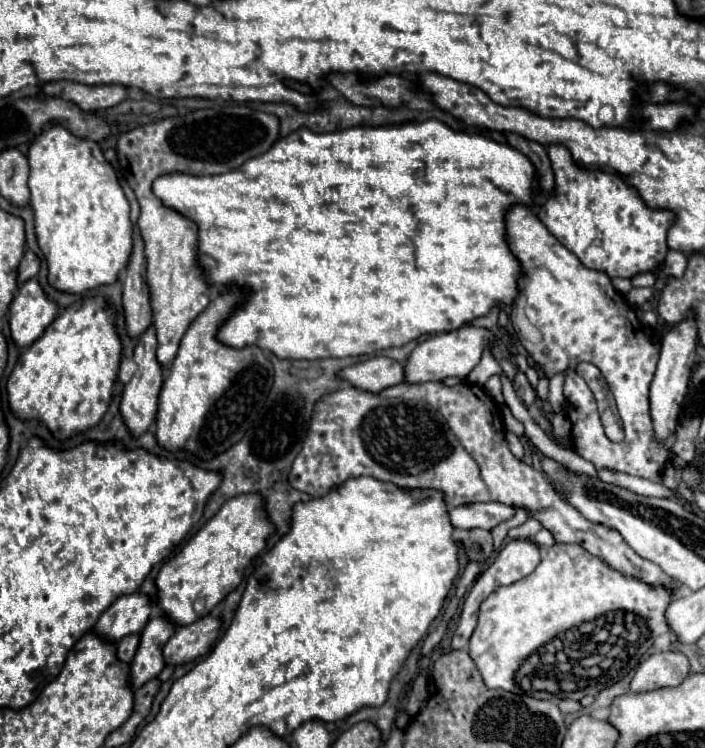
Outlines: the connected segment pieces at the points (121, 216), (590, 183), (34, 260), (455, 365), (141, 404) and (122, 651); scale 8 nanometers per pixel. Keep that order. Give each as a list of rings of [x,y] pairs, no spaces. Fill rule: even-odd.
[[[53,125],[39,133],[27,151],[31,207],[35,211],[35,233],[39,249],[47,257],[49,283],[67,293],[81,293],[105,283],[113,283],[117,273],[125,269],[131,255],[131,221],[129,201],[117,181],[115,169],[107,163],[97,141],[77,137],[63,125]]]
[[[549,145],[545,149],[553,163],[557,187],[553,187],[553,195],[537,207],[537,217],[559,243],[573,251],[585,267],[603,271],[611,279],[633,279],[639,273],[657,271],[669,251],[667,233],[675,221],[673,211],[649,207],[637,189],[615,173],[579,167],[567,147]]]
[[[27,249],[27,251],[25,251],[25,257],[23,257],[21,263],[19,263],[19,275],[17,275],[19,283],[23,283],[23,281],[27,281],[27,279],[33,279],[33,277],[39,273],[39,267],[41,267],[39,257],[37,257],[31,249]]]
[[[461,327],[457,331],[451,333],[439,333],[433,335],[429,339],[425,339],[423,343],[419,343],[415,347],[415,351],[411,353],[411,357],[407,359],[405,365],[405,381],[409,383],[425,383],[425,381],[441,381],[445,377],[461,377],[465,379],[471,369],[481,361],[483,349],[487,345],[493,345],[497,341],[495,333],[483,327]]]
[[[149,327],[137,341],[135,347],[135,363],[137,363],[137,371],[131,377],[131,381],[125,385],[123,391],[123,399],[121,399],[121,415],[127,423],[127,427],[131,429],[131,433],[137,437],[141,433],[145,433],[151,425],[151,421],[155,419],[157,413],[157,405],[159,405],[159,391],[163,385],[163,371],[161,367],[157,367],[157,335],[153,335],[153,327]]]
[[[131,633],[127,637],[123,637],[119,643],[117,643],[117,657],[125,663],[131,663],[133,661],[133,655],[137,653],[137,647],[139,647],[139,641],[141,637],[137,633]]]

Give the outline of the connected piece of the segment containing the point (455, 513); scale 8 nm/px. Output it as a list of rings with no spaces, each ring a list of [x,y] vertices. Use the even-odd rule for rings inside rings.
[[[473,503],[449,509],[451,523],[459,529],[495,529],[499,523],[511,519],[515,515],[515,507],[503,503]]]

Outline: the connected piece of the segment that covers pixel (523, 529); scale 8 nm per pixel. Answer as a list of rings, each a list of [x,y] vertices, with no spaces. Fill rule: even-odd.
[[[529,517],[523,525],[511,529],[511,531],[509,531],[509,537],[511,537],[511,539],[521,539],[521,537],[523,537],[523,539],[533,539],[541,529],[543,529],[541,521]]]

